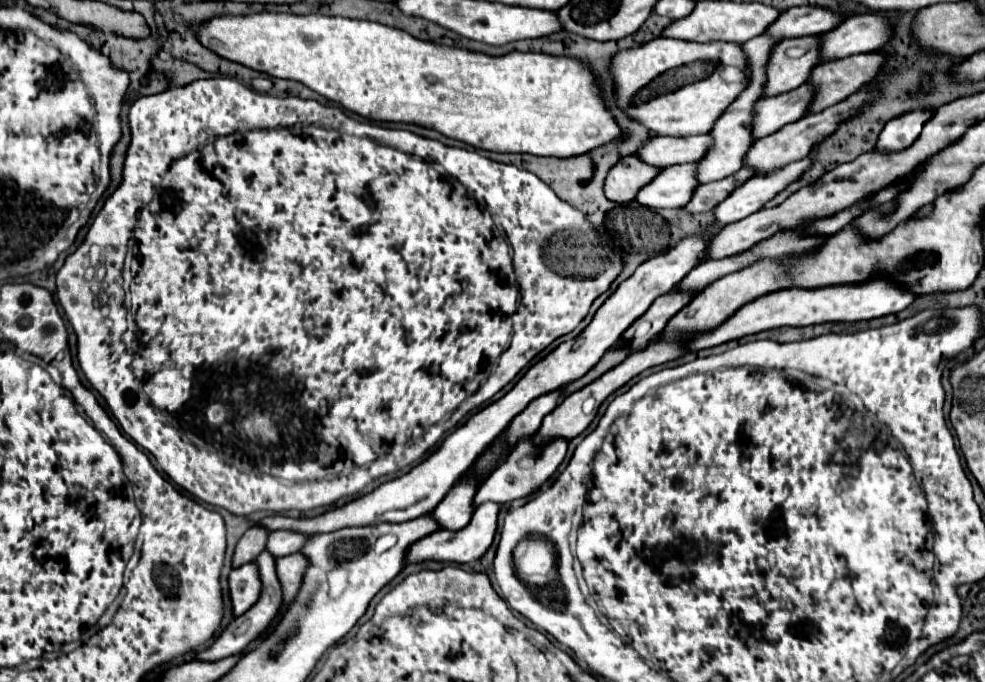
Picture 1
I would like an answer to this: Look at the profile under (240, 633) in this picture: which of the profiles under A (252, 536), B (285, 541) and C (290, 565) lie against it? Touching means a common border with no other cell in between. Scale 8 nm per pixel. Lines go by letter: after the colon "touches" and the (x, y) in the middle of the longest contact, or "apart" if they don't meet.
A: touches (258, 555)
B: touches (270, 553)
C: touches (278, 578)

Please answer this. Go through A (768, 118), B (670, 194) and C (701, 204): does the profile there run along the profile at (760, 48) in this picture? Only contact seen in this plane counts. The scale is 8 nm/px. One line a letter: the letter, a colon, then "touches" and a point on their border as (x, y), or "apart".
A: touches (752, 118)
B: touches (697, 173)
C: touches (723, 178)

